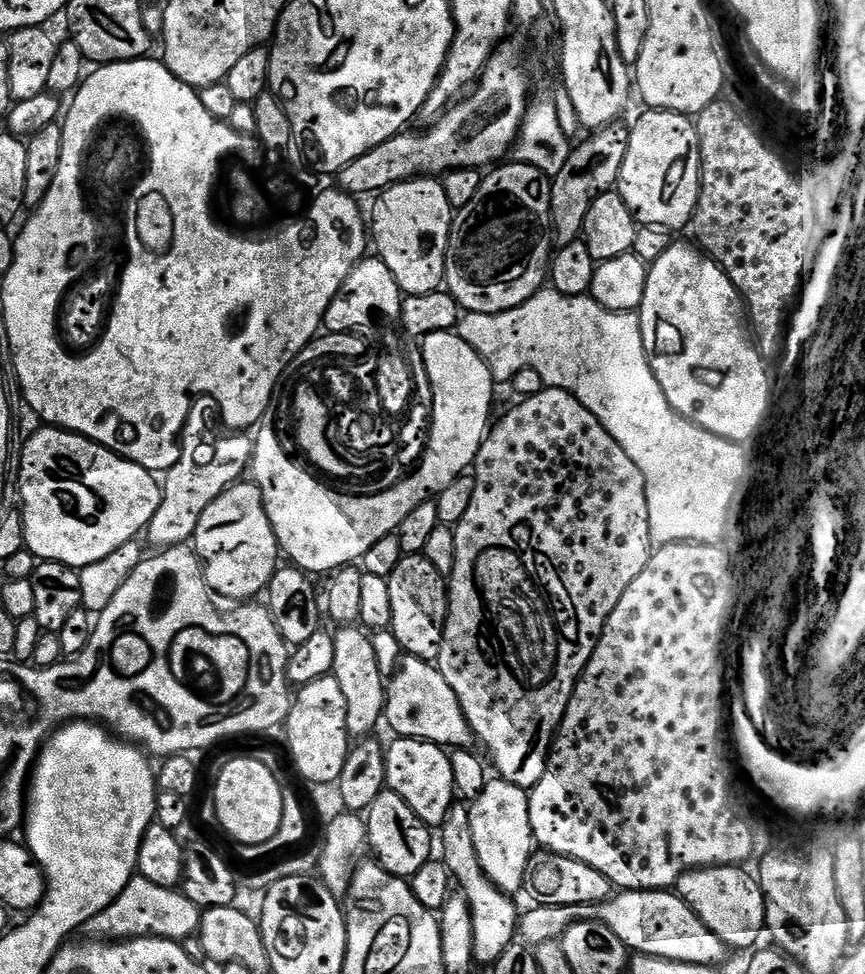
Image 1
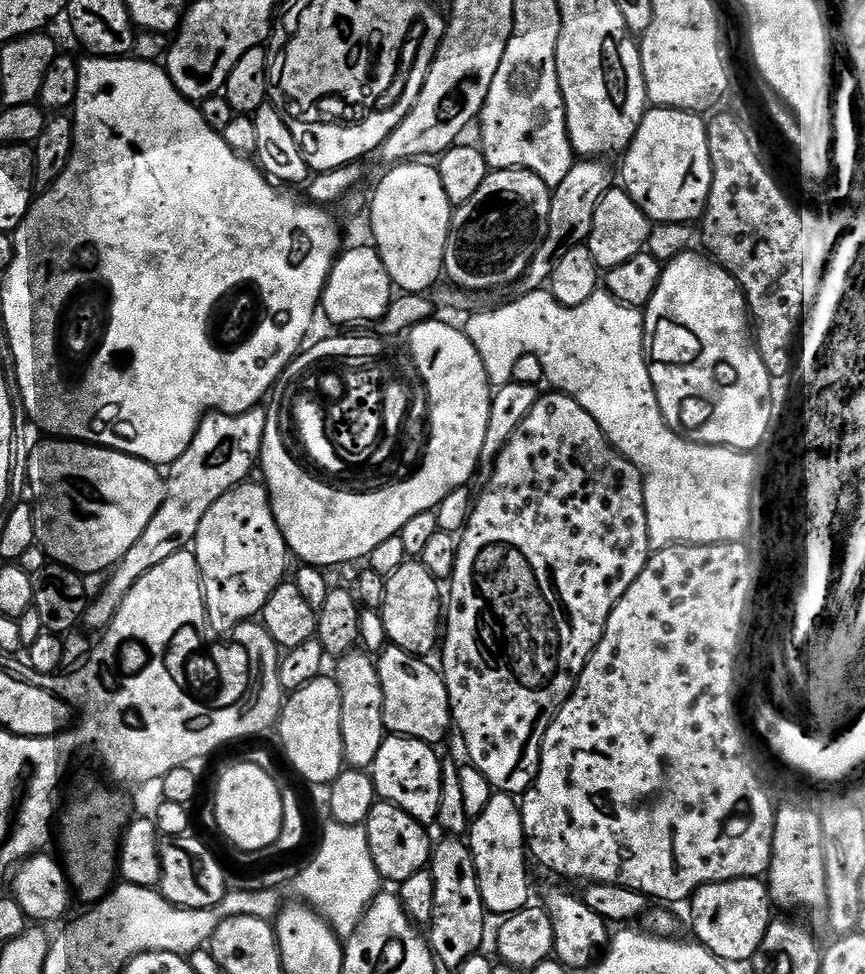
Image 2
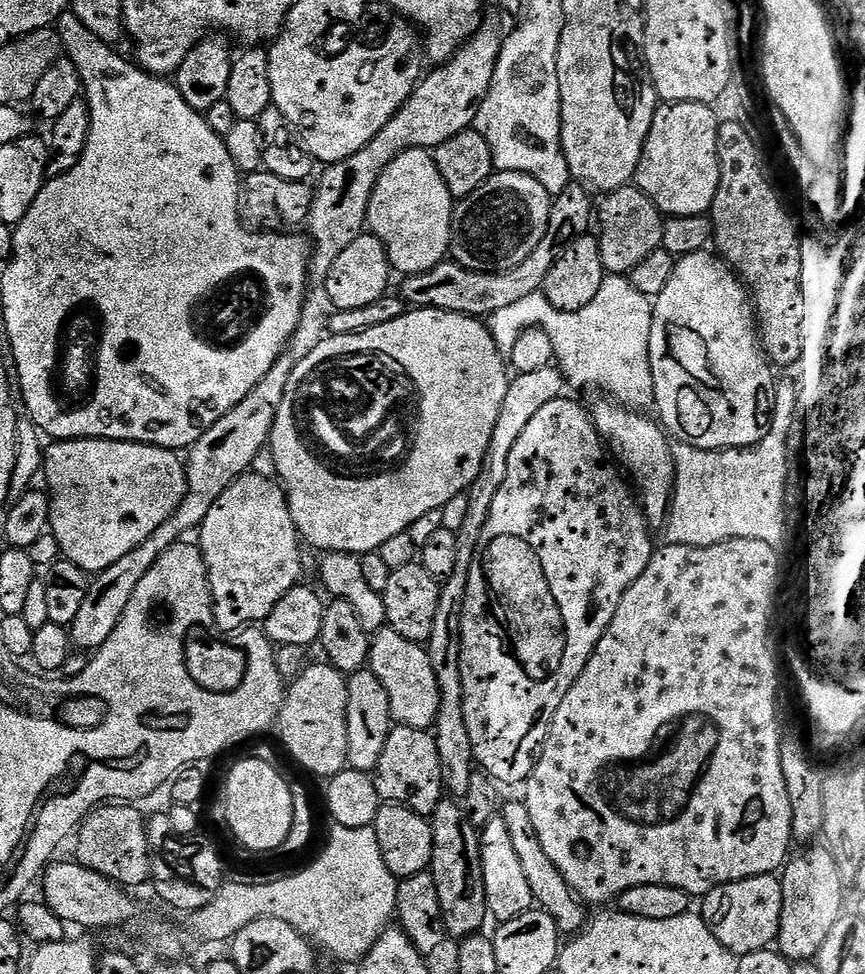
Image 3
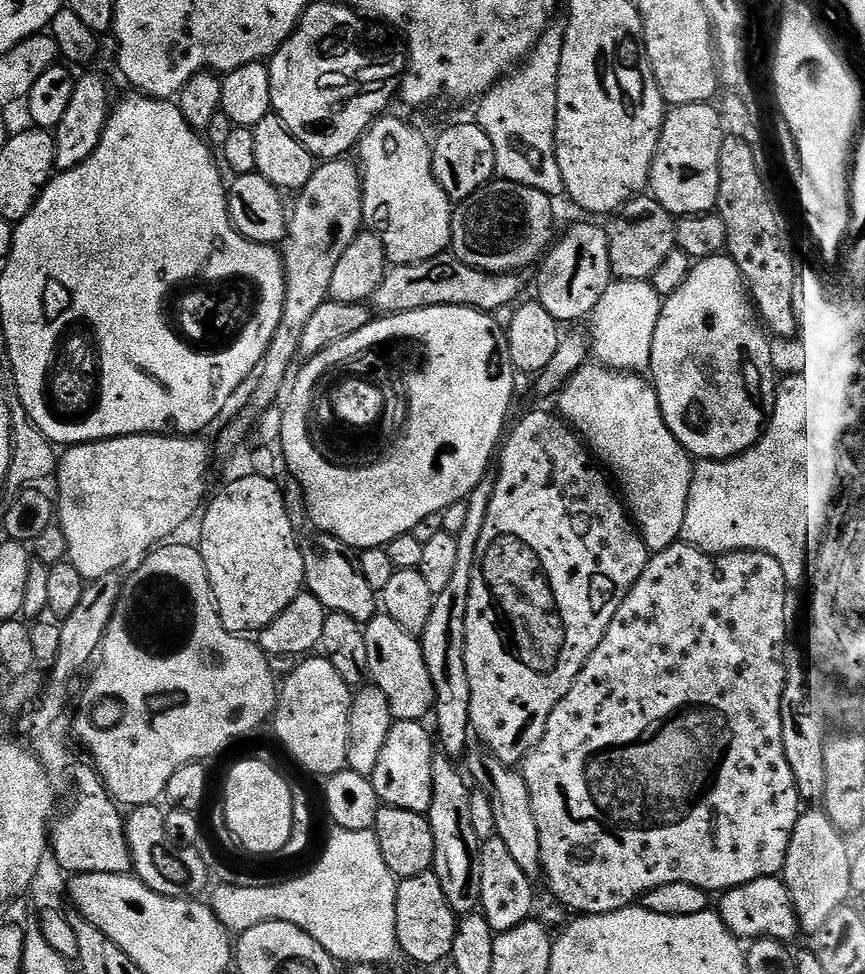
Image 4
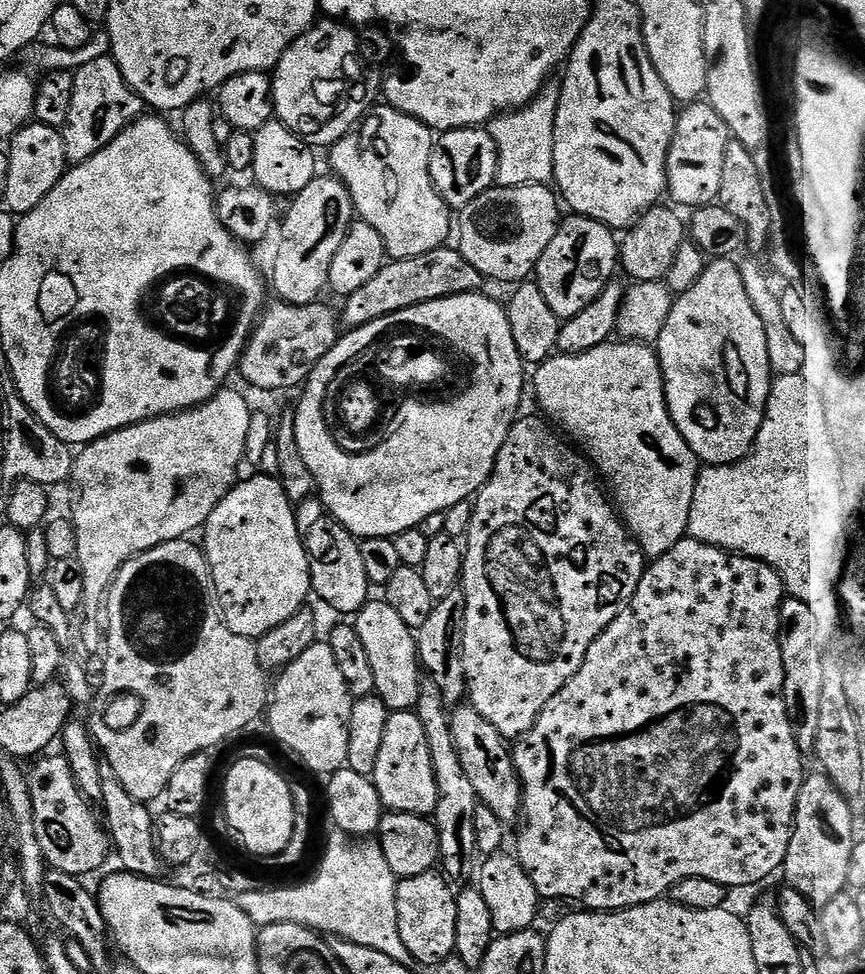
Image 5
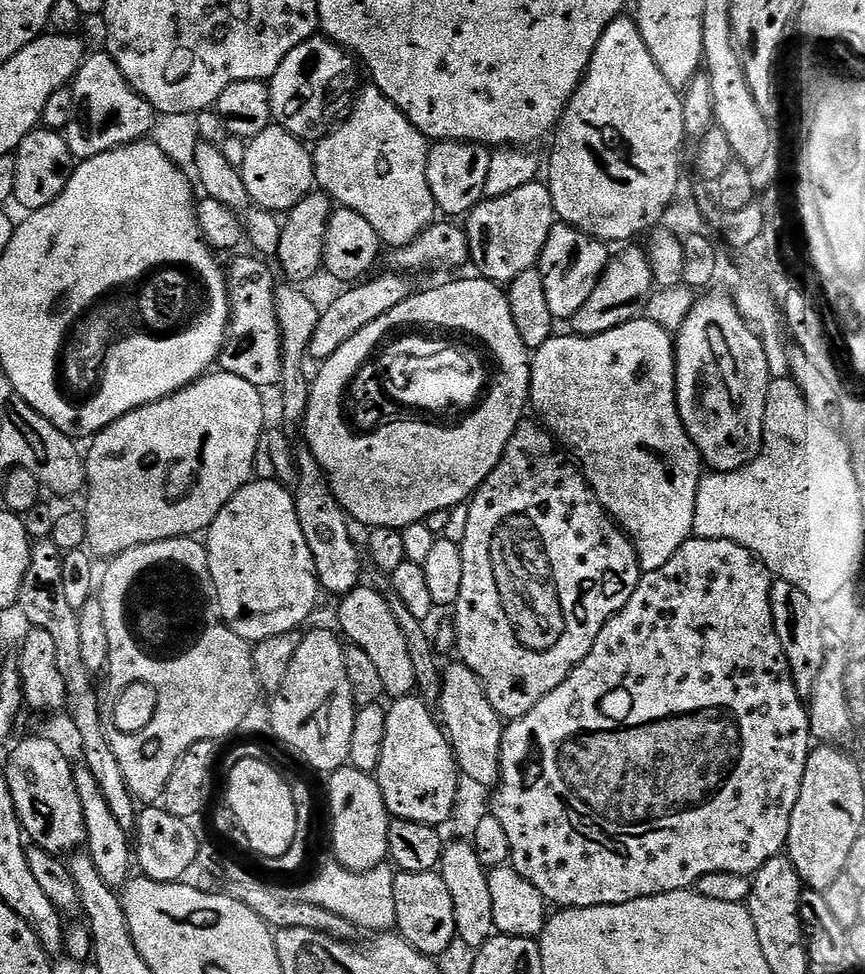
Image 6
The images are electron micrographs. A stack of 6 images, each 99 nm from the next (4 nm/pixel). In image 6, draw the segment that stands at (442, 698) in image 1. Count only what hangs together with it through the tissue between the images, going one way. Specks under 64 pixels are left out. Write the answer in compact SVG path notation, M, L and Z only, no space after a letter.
M361 586L343 597L339 604L341 628L339 631L351 643L366 650L366 654L370 654L382 678L385 697L399 698L413 695L417 687L414 678L414 662L410 662L410 646L406 646L406 634L402 634L402 626L398 626L398 618L394 618L390 606L386 606L384 592L380 590L375 592L372 588Z

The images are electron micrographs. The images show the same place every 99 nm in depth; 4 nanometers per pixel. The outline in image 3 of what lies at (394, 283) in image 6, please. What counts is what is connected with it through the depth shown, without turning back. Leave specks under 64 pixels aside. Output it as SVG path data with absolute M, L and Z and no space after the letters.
M573 182L568 185L562 194L558 194L552 202L550 210L550 222L546 226L546 234L542 242L522 262L510 272L475 272L466 270L461 264L445 262L426 270L422 274L403 277L404 285L398 289L398 295L405 305L412 308L437 308L447 312L457 312L463 316L487 318L498 314L506 306L518 302L521 298L527 298L529 294L541 291L546 282L546 274L554 270L554 262L562 258L564 251L578 238L589 235L594 224L594 199L589 189Z

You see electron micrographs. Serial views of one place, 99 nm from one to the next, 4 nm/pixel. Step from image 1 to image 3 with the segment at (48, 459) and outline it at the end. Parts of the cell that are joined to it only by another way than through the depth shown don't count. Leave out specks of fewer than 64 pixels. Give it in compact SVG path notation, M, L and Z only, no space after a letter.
M58 440L49 443L49 445L42 456L42 480L48 483L46 492L50 497L50 531L54 538L58 538L61 557L74 562L82 571L89 574L95 574L114 566L114 562L118 562L118 558L123 558L125 554L130 554L130 550L142 546L142 542L146 542L146 538L150 538L150 534L154 534L154 530L158 530L158 526L162 526L162 522L171 520L178 510L178 506L184 500L184 495L188 489L188 473L185 461L181 457L179 460L176 457L179 455L170 448L159 448L149 444L131 444L125 440Z

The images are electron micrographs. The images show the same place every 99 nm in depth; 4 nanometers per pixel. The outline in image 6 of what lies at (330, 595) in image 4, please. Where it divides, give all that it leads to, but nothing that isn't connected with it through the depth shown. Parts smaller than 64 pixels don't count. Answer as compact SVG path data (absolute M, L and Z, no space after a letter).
M300 446L295 449L294 458L296 456L296 472L300 475L300 481L297 482L296 488L294 487L294 495L296 497L296 513L298 514L298 522L302 526L302 534L306 534L306 546L310 546L310 554L314 554L314 566L316 567L316 577L320 579L321 589L325 593L333 592L336 595L336 598L343 598L348 595L348 593L353 592L355 588L361 587L362 580L360 580L360 554L362 558L362 552L356 549L356 544L352 541L352 532L348 529L348 524L350 525L349 517L346 515L344 507L336 501L336 496L332 493L332 486L328 482L327 476L324 475L324 471L322 470L322 466L319 462L314 458L314 454L307 446Z

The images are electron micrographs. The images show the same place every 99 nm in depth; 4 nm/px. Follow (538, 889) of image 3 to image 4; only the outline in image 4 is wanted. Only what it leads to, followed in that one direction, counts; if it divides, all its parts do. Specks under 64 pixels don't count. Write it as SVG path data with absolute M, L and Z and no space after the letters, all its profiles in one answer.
M483 746L469 747L467 760L466 772L471 783L479 791L485 792L490 798L490 806L494 806L495 839L501 840L510 849L514 863L522 866L522 874L526 874L533 882L539 881L542 876L542 842L538 842L538 822L534 822L530 790L523 775L515 767L498 762L490 749Z

